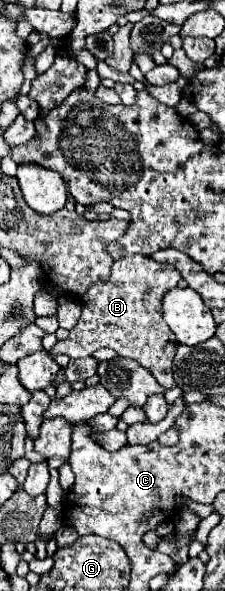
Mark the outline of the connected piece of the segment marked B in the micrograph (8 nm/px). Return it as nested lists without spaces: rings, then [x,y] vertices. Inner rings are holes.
[[[129,254],[115,260],[109,282],[89,288],[89,292],[83,296],[83,314],[77,326],[69,332],[69,338],[57,342],[49,354],[53,358],[59,354],[67,354],[69,358],[85,358],[99,348],[113,348],[119,356],[135,360],[147,368],[165,388],[173,388],[175,380],[171,366],[177,340],[161,318],[161,296],[165,290],[175,288],[179,278],[181,274],[177,268],[157,264],[149,256]]]

